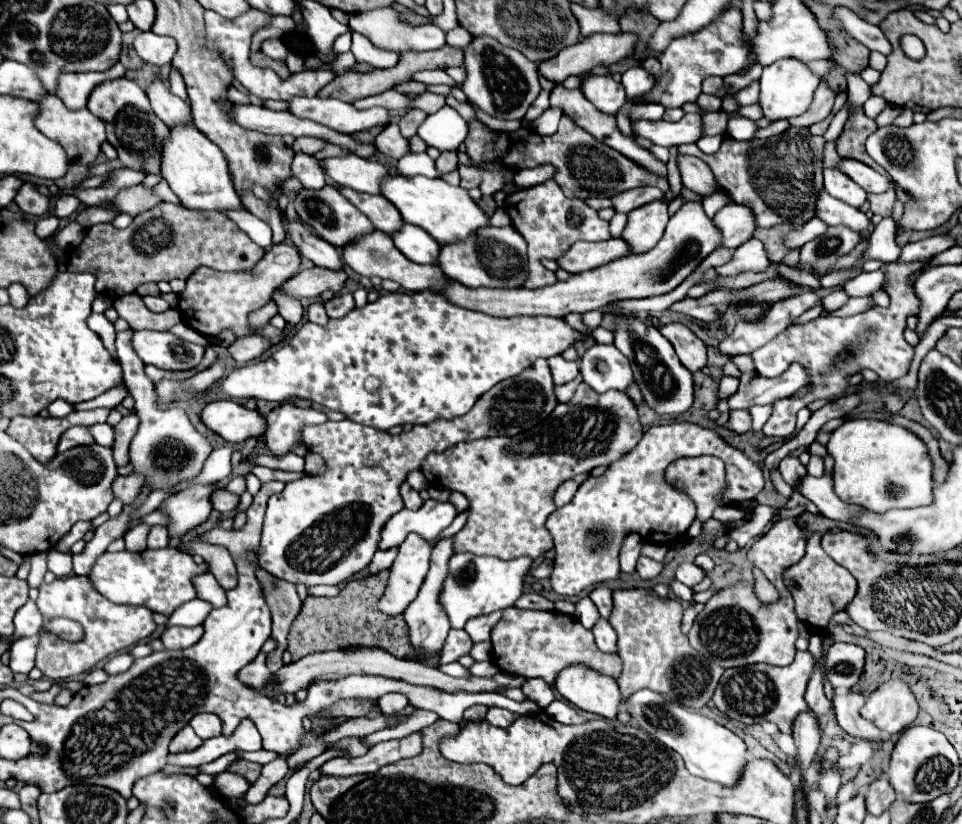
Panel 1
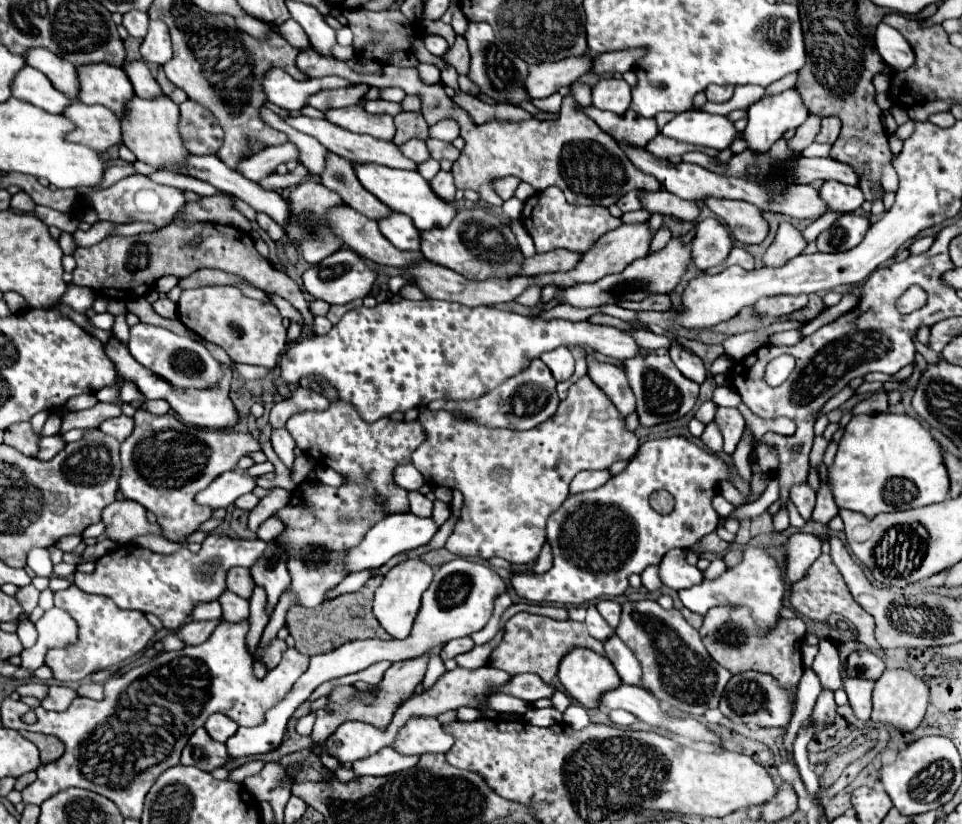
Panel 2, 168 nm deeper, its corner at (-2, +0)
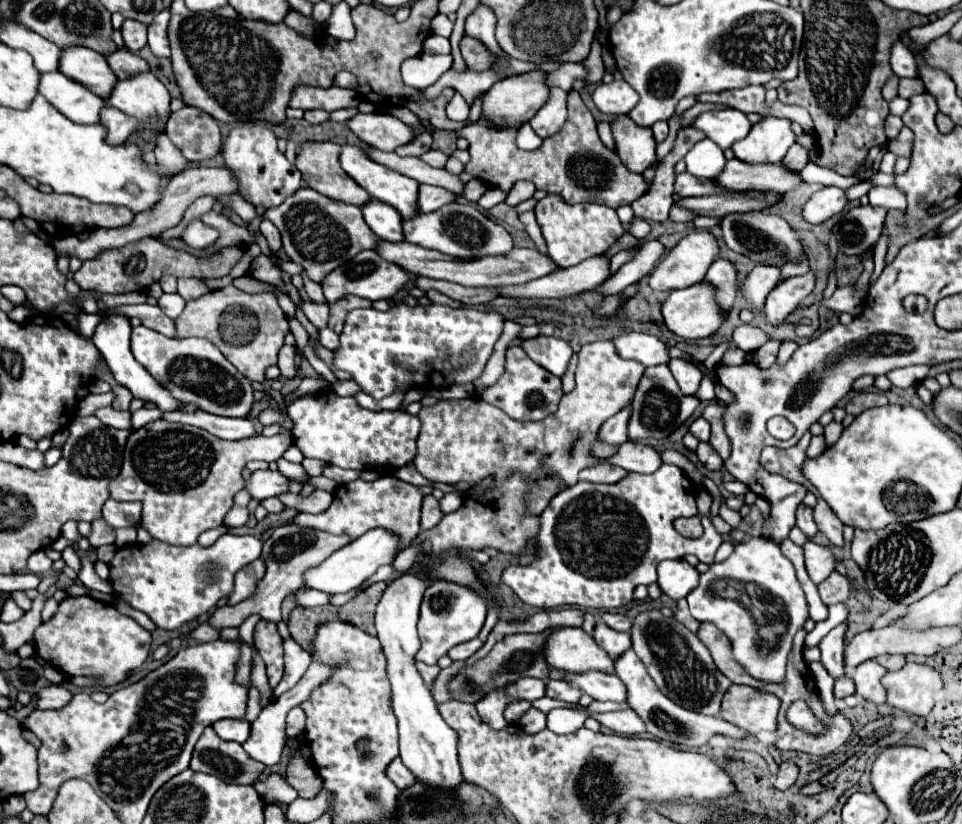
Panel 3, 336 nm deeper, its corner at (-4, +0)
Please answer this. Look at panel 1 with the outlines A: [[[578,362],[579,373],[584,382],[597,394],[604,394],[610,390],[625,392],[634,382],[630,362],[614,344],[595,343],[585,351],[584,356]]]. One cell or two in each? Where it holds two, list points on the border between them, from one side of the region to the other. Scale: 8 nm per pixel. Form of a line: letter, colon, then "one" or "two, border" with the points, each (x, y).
A: one

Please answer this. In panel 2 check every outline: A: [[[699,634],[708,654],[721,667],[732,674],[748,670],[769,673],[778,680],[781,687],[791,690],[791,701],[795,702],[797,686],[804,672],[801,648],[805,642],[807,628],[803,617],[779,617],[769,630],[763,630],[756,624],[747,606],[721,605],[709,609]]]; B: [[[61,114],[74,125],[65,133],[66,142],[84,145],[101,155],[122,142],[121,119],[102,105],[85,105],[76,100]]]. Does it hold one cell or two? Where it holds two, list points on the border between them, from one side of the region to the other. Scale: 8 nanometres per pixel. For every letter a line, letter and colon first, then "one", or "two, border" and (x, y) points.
A: one
B: one

